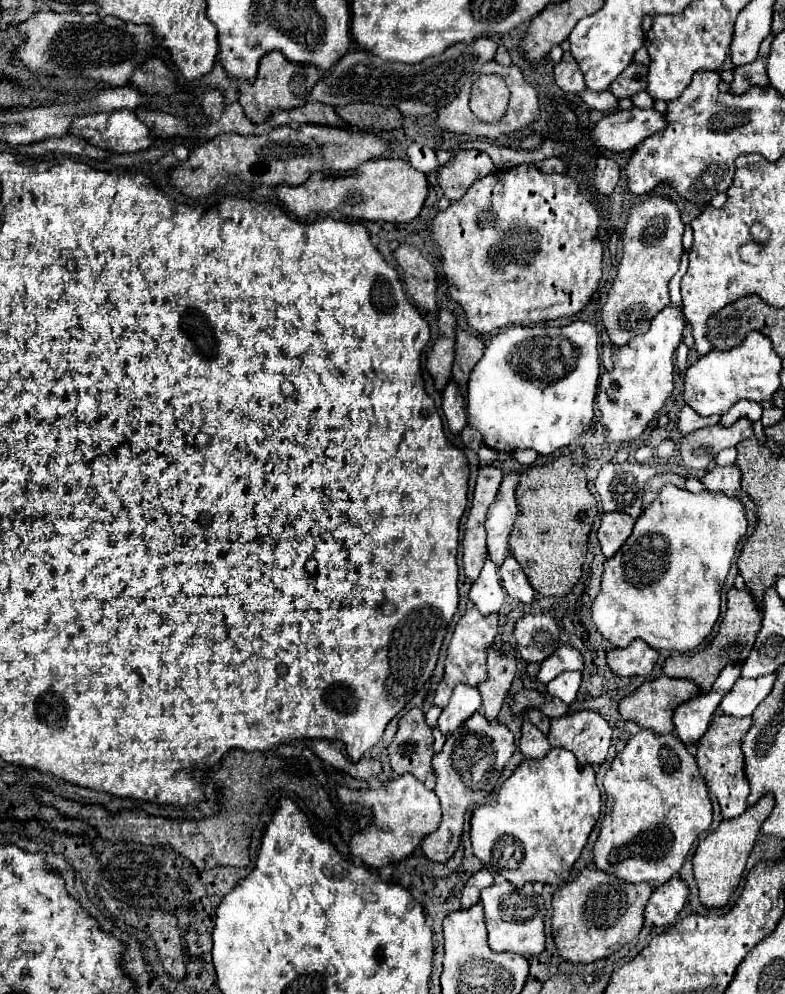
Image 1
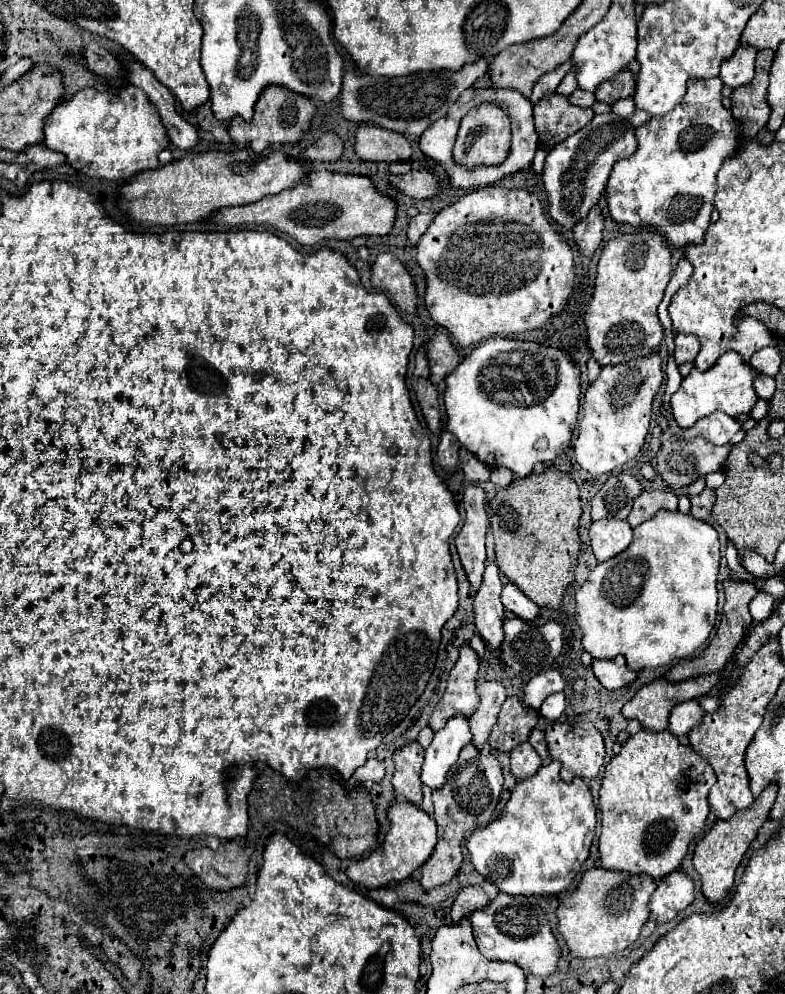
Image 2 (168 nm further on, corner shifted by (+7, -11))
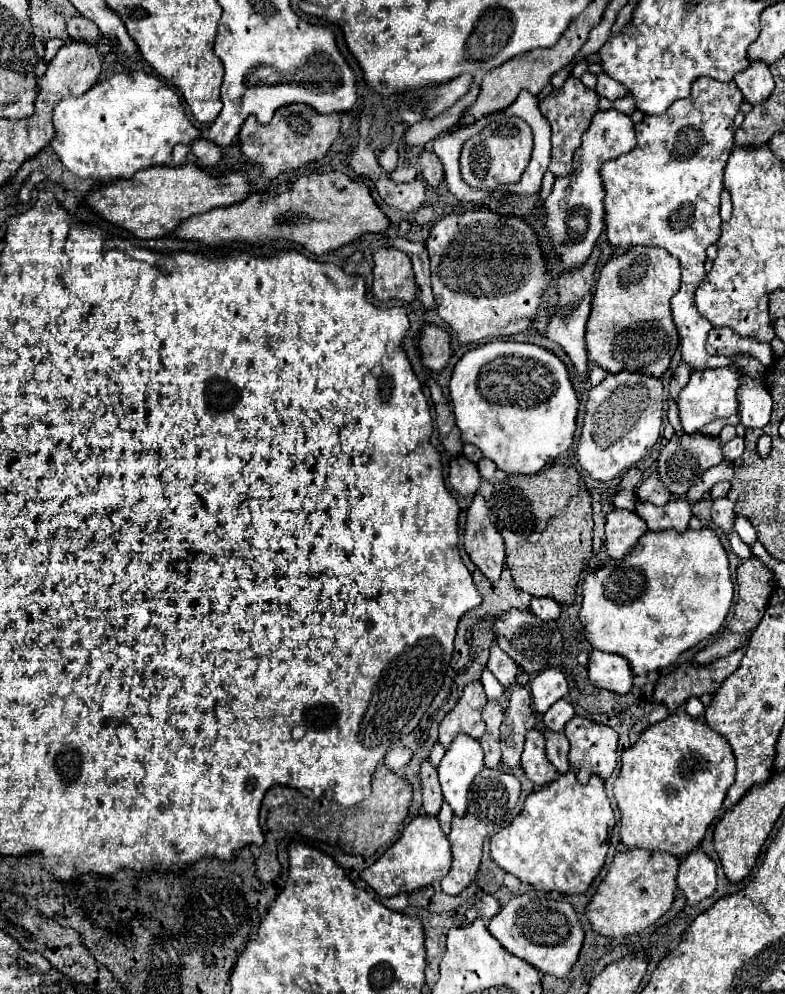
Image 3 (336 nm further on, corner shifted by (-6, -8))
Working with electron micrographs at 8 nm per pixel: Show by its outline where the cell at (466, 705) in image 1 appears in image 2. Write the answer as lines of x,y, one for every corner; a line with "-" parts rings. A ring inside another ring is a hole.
453,716
443,730
435,732
431,746
425,750
421,782
431,790
443,788
447,772
459,760
459,752
469,742
471,742
469,720
463,716

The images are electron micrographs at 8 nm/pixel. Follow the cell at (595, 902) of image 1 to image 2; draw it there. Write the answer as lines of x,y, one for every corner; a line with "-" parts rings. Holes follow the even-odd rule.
605,868
587,870
577,890
557,910
559,932
571,954
577,958
599,958
633,944
649,918
649,898
655,888
657,884
651,876
627,876
627,872
611,872

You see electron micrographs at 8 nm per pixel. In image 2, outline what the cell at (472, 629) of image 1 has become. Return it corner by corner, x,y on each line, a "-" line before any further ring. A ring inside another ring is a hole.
469,644
461,646
461,654
457,664
453,666
451,674
449,674
449,684
445,690
445,696
439,700
439,704
435,706
431,718
429,718
429,726
433,732
441,730
449,716
473,716
479,698
475,692
475,682
477,682
477,674
479,674
479,658
473,652
473,648

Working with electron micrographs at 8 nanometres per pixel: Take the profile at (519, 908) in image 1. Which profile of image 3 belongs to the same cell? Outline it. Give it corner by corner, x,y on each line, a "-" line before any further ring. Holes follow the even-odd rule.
528,895
510,899
502,911
490,919
488,931
506,951
532,963
540,973
554,977
566,977
570,973
584,941
582,925
570,903

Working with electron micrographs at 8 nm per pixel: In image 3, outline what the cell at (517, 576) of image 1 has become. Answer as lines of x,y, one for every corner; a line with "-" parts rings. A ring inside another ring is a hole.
532,597
532,601
530,601
530,611
532,611
536,617
548,621
548,619
558,619
560,605
558,605
554,599
550,599
550,597

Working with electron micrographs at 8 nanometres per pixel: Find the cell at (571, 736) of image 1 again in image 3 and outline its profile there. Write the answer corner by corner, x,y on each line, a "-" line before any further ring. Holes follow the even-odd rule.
572,717
566,723
564,735
570,741
568,761
580,783
588,781
592,775
598,775
602,779
608,779
612,775
612,771
616,769
616,763
618,763
618,733
612,727
590,721
586,717

